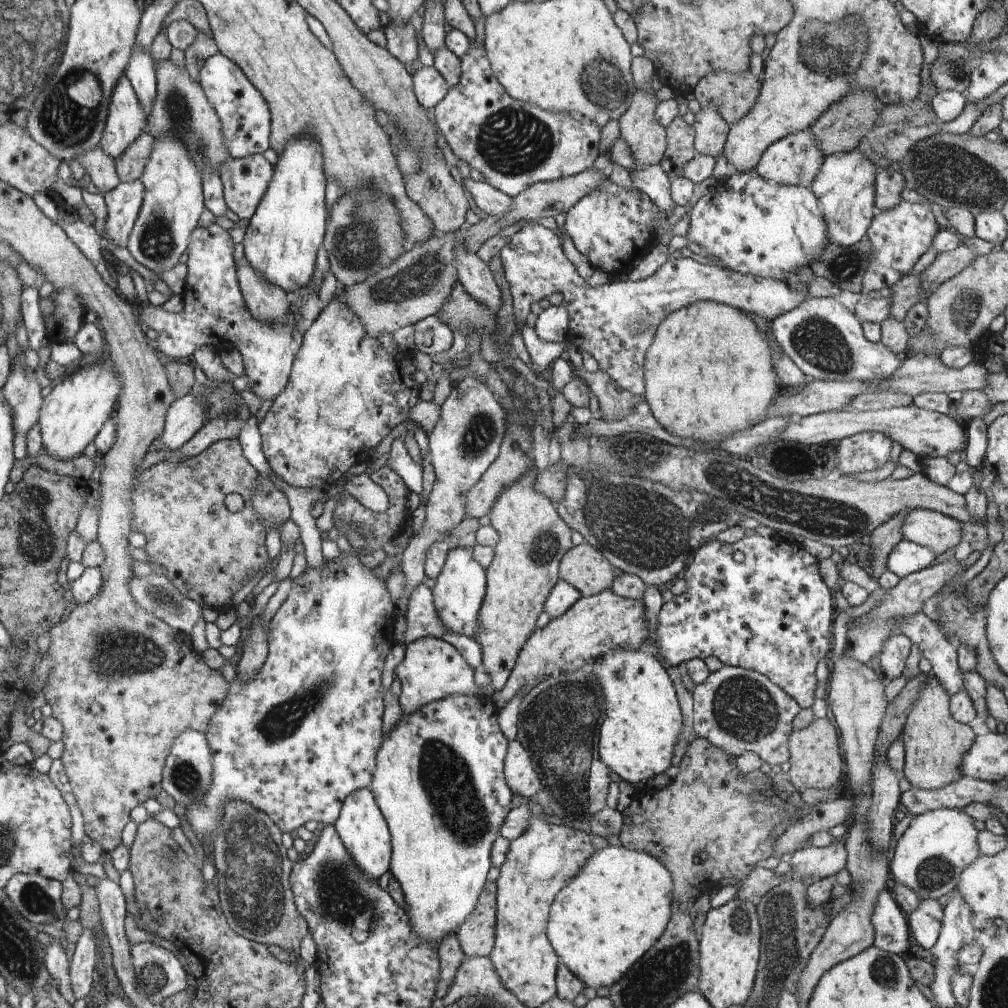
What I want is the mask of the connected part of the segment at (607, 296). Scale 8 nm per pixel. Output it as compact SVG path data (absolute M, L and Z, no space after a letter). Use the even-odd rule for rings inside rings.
M535 221L528 222L527 226L522 227L519 232L516 232L510 241L500 250L498 261L501 262L502 267L504 268L504 274L506 276L506 280L509 283L510 292L513 298L513 315L515 318L516 325L518 328L522 328L524 324L527 324L529 319L531 319L531 311L532 304L534 302L540 302L542 298L548 298L550 295L554 295L555 293L562 294L563 298L559 301L560 304L566 306L568 312L571 313L571 322L570 322L570 335L569 340L571 344L573 344L580 352L586 350L590 352L592 356L596 359L599 364L599 369L604 371L612 380L616 381L616 384L620 386L620 388L624 388L624 390L628 390L634 394L634 396L644 396L645 394L645 382L644 382L644 361L646 352L648 350L648 346L652 344L652 340L654 338L654 334L658 328L658 325L662 323L672 312L676 312L676 310L680 310L680 308L685 308L690 306L690 304L694 304L696 301L704 302L704 301L716 301L718 303L724 303L727 305L732 305L734 308L742 309L750 314L758 314L758 316L765 318L768 321L773 321L774 319L778 319L780 315L783 315L785 312L791 311L796 308L798 304L800 304L804 299L804 294L800 294L797 290L792 290L791 285L787 283L787 281L776 280L773 278L766 277L755 277L754 275L746 275L740 274L739 272L733 271L732 269L727 269L726 267L721 267L720 265L714 265L713 263L702 264L702 262L697 262L696 260L686 257L686 258L668 258L666 263L660 266L654 274L647 277L646 279L639 281L631 281L628 280L616 280L612 279L608 284L603 284L602 286L598 286L596 288L590 286L586 286L586 279L582 280L578 274L576 274L576 268L570 264L570 260L566 258L566 254L562 252L562 242L560 242L560 238L554 234L552 230L548 230L548 228L544 226L540 226L539 223ZM633 324L638 324L638 328L636 330L640 330L640 332L635 333L632 331Z

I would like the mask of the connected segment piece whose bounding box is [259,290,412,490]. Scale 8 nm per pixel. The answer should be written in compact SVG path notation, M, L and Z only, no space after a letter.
M337 290L332 300L323 306L318 318L306 325L290 382L273 400L273 406L259 423L261 443L271 471L293 487L321 490L326 484L334 485L354 462L358 462L356 454L364 458L366 452L376 448L396 424L409 418L408 400L412 390L404 384L396 356L390 352L396 350L390 338L393 334L371 336L340 293Z

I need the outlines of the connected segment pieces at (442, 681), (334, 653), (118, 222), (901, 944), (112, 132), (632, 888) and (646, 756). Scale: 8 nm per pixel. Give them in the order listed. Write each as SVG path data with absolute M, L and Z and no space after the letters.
M422 636L409 642L405 648L405 658L395 667L395 676L402 682L399 696L403 714L412 714L420 708L446 698L446 696L464 694L464 696L488 694L494 691L490 686L476 686L475 669L455 645L441 638Z
M342 553L342 554L341 554L341 557L340 557L340 558L336 558L336 560L328 560L328 559L325 559L325 561L326 561L326 565L325 565L325 566L324 566L324 568L322 568L322 570L320 570L320 569L317 569L317 568L316 568L316 570L314 570L314 568L310 568L310 567L308 567L308 568L306 568L306 572L304 572L304 574L302 574L302 576L300 576L300 578L296 578L296 580L294 580L294 582L292 582L292 590L290 590L290 594L288 594L288 596L286 596L286 600L284 600L284 602L282 602L282 604L280 604L280 606L279 606L279 607L278 607L278 610L277 610L277 611L276 611L276 614L274 614L274 616L273 616L273 617L272 617L272 620L271 620L271 622L270 622L270 624L269 624L269 633L268 633L268 634L267 634L267 635L268 635L268 640L267 640L267 641L268 641L268 652L267 652L267 657L266 657L266 660L265 660L265 661L264 661L264 666L262 666L262 668L260 668L260 672L258 672L258 674L256 674L256 678L254 678L254 680L252 680L252 682L240 682L240 680L238 680L238 678L236 678L236 677L235 677L235 678L234 678L234 680L232 680L232 682L230 682L230 683L229 683L229 684L230 684L230 685L231 685L231 694L230 694L230 695L228 695L228 700L227 700L227 702L226 702L226 703L224 703L224 706L223 706L223 707L222 707L222 708L220 708L220 710L219 710L219 711L218 711L218 712L216 712L216 716L215 716L215 718L214 718L214 719L212 719L212 720L211 720L211 724L210 724L210 726L209 726L209 727L208 727L208 741L210 741L210 742L211 742L211 752L212 752L212 754L214 754L214 774L213 774L213 776L214 776L214 778L213 778L213 783L212 783L212 786L211 786L211 791L210 791L210 792L208 792L208 796L207 796L207 798L206 798L206 799L204 799L204 802L203 802L203 803L202 803L202 804L196 804L196 808L192 808L192 806L190 806L190 808L186 808L186 818L188 818L188 822L190 822L190 824L191 824L191 825L192 825L192 832L194 832L194 834L196 834L196 836L198 836L198 837L197 837L197 838L198 838L198 839L199 839L199 838L203 838L203 839L204 839L204 838L210 838L210 836L211 836L211 837L213 837L213 838L214 838L214 834L215 834L215 832L216 832L216 831L218 831L218 830L219 830L219 827L220 827L220 826L221 826L221 818L222 818L222 816L223 816L223 811L224 811L224 804L227 804L227 803L228 803L228 800L246 800L246 801L247 801L247 802L248 802L248 804L254 804L254 805L255 805L255 806L256 806L256 808L258 808L258 809L260 809L260 810L262 810L262 812L265 812L265 813L267 813L267 814L268 814L268 816L270 816L270 817L271 817L271 819L272 819L272 820L273 820L273 821L275 821L275 823L276 823L276 824L277 824L277 825L279 825L279 828L280 828L280 829L283 829L283 830L284 830L284 832L289 832L289 833L291 833L291 832L292 832L292 831L296 831L296 830L298 830L298 828L300 828L300 826L304 826L304 824L306 824L306 822L308 822L308 820L316 820L316 821L317 821L317 822L318 822L318 823L321 823L321 822L322 822L322 823L324 823L324 824L327 824L327 825L328 825L328 824L332 824L332 825L334 825L334 824L335 824L335 823L336 823L336 822L338 822L338 820L339 820L339 815L340 815L340 814L342 814L342 813L341 813L341 812L340 812L340 808L343 808L343 803L344 803L344 802L346 802L346 800L347 800L347 797L348 797L348 796L350 796L350 795L351 795L351 794L352 794L352 792L356 792L356 791L359 791L359 790L360 790L360 789L362 789L362 788L369 788L369 787L370 787L370 786L371 786L371 784L370 784L370 782L372 782L372 779L373 779L373 778L374 778L374 774L375 774L375 770L376 770L376 756L377 756L377 754L378 754L378 750L380 750L380 744L382 744L382 740L383 740L383 738L384 738L384 736L383 736L383 734L382 734L382 727L383 727L383 716L384 716L384 699L383 699L383 698L384 698L384 688L382 688L382 684L380 684L380 676L382 676L382 668L384 668L384 660L386 660L386 654L388 654L388 652L390 652L390 648L392 648L392 642L390 642L390 640L392 640L392 630L394 630L394 618L396 618L396 608L394 608L394 606L392 606L392 600L390 600L390 594L388 594L388 590L386 590L386 586L384 586L384 582L380 582L380 580L378 580L378 578L376 578L376 576L374 576L374 574L372 574L372 570L370 570L370 568L376 568L376 566L375 566L375 567L368 567L368 566L365 566L365 565L363 565L363 563L362 563L362 562L361 562L361 561L360 561L360 557L359 557L359 556L358 556L358 555L359 555L359 554L357 554L357 555L354 555L354 554L352 554L352 553L351 553L351 554L344 554L344 553Z
M143 181L121 182L114 190L104 195L107 213L104 222L104 254L112 254L111 244L128 246L128 239L134 230L136 219L143 208Z
M884 889L876 898L872 911L873 945L889 953L908 957L909 922L902 914L891 889Z
M124 75L112 92L110 114L100 144L102 150L113 159L122 156L146 129L147 114L134 86Z
M608 845L595 850L583 870L552 903L547 936L562 963L590 988L611 987L656 944L670 920L670 872L644 851Z
M644 648L608 652L590 666L604 688L608 714L600 725L600 756L622 780L633 786L663 774L674 758L674 744L682 736L682 714L676 689L662 663Z

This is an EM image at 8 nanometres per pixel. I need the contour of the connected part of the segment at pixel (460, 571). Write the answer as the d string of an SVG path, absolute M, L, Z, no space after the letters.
M456 546L450 548L445 558L444 568L436 578L436 585L432 590L436 612L442 624L452 634L464 634L474 639L479 630L479 610L486 598L487 575L486 569L476 561L472 548Z

